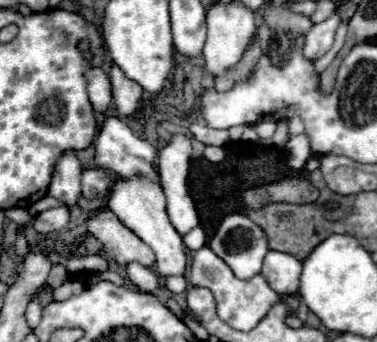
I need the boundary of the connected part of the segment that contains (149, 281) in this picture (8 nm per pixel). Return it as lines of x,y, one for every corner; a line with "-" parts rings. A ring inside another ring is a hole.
129,263
127,265
127,275
131,279
131,283
135,283
141,291
145,293
153,293
157,287
159,287
159,279
157,275
147,269
147,267
141,267
139,263

